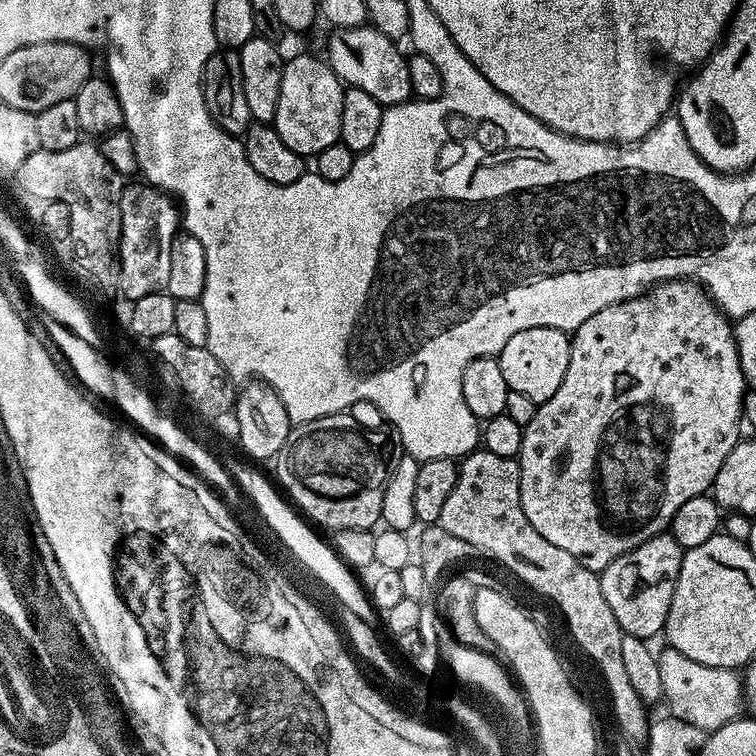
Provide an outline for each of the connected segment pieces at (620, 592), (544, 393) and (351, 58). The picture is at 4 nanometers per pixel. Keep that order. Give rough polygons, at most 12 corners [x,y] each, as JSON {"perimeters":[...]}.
{"perimeters":[[[665,530],[599,573],[621,633],[663,633],[685,551]],[[569,333],[514,334],[498,357],[508,391],[538,406],[566,378]],[[332,28],[326,59],[382,106],[413,99],[408,56],[377,28]]]}

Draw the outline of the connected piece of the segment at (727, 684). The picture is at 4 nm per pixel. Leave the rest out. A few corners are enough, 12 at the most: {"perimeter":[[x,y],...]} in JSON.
{"perimeter":[[670,646],[658,659],[671,715],[717,732],[741,719],[744,678]]}

